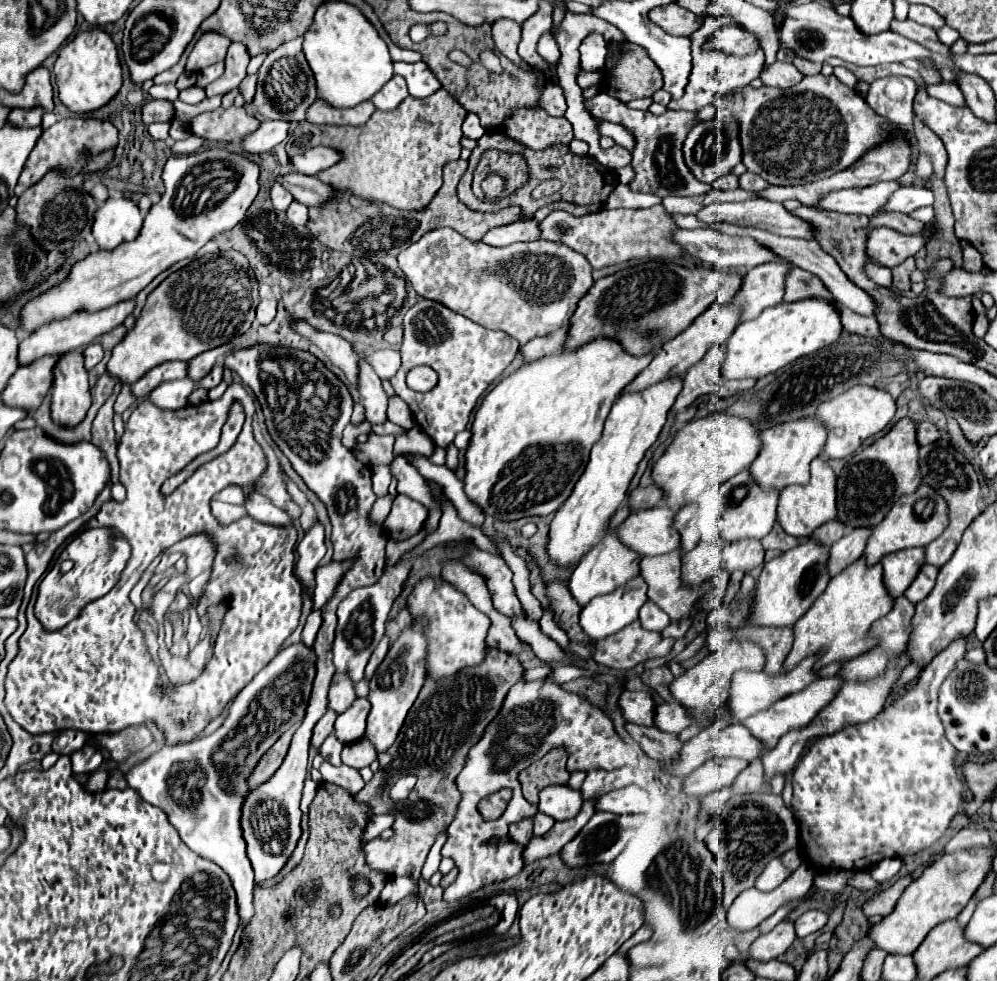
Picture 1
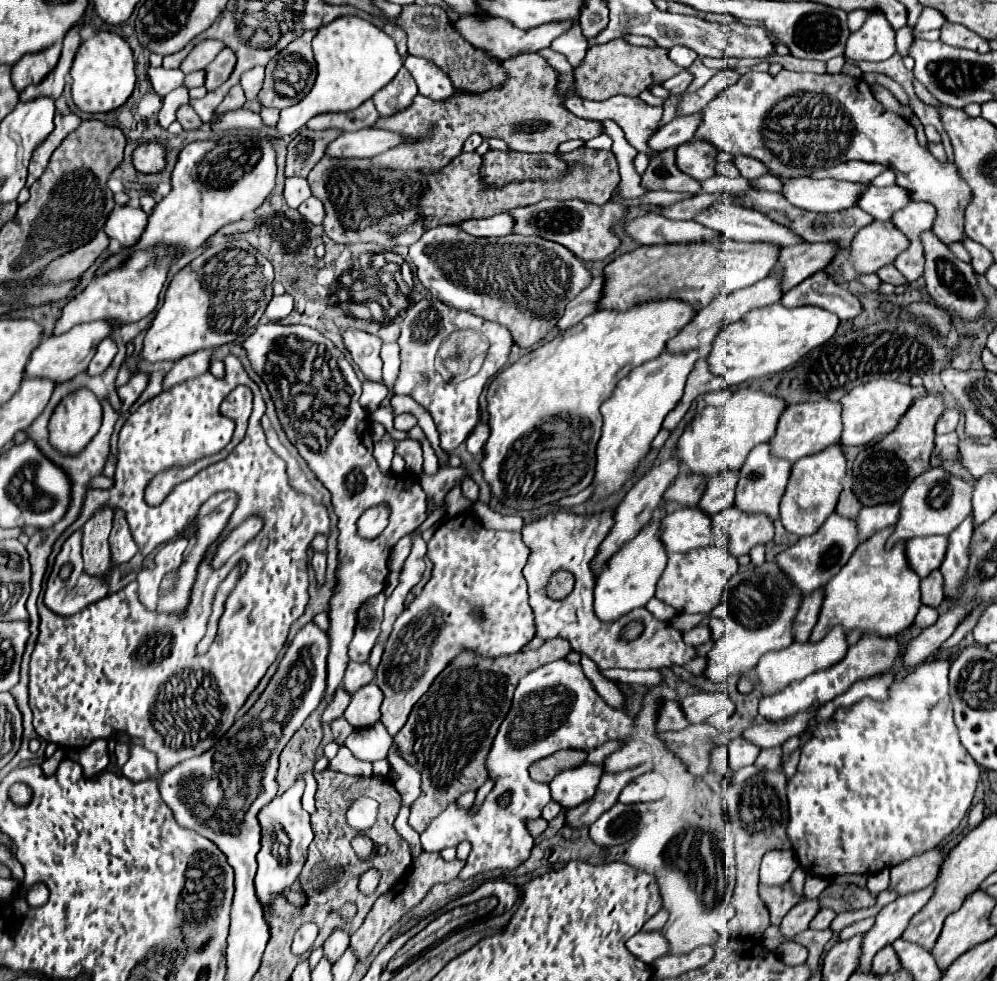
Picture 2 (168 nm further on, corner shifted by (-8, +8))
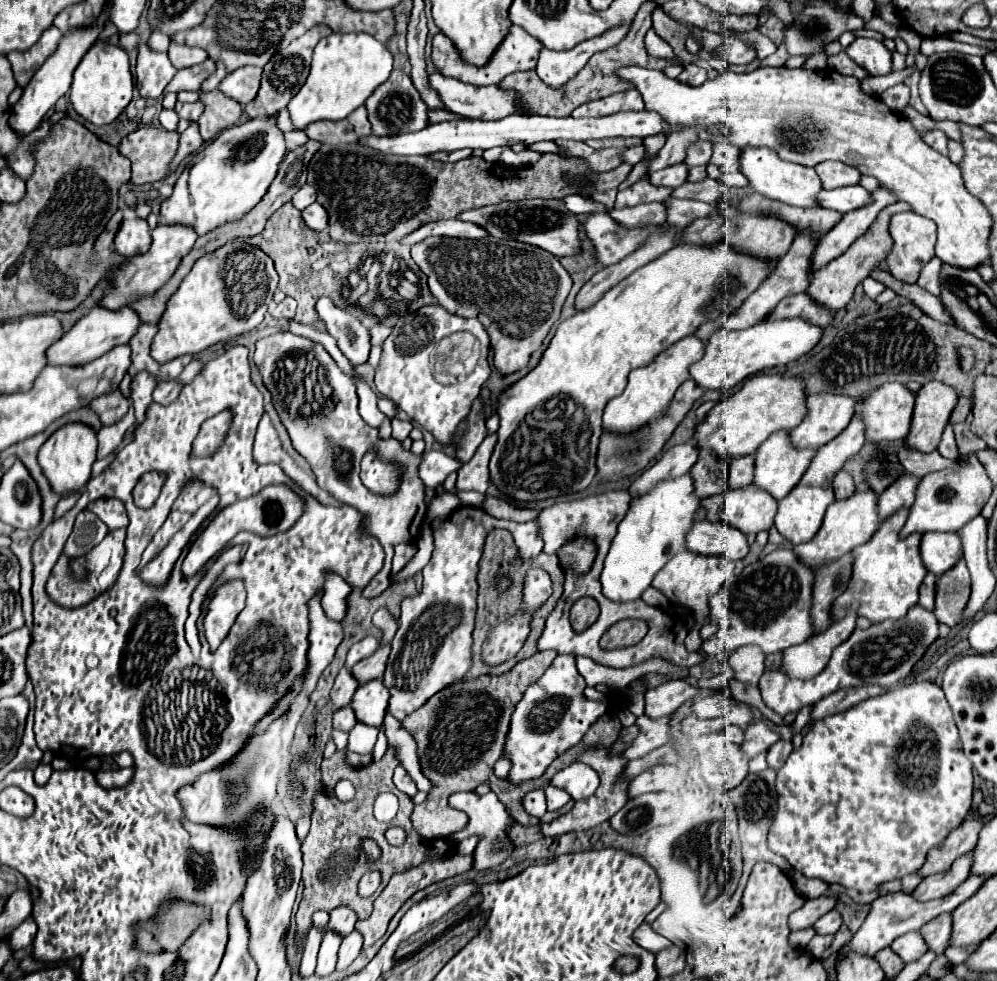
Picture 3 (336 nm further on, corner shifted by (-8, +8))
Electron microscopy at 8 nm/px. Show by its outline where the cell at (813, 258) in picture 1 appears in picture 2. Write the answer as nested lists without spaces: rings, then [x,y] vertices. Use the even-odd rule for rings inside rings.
[[[714,204],[698,214],[694,220],[712,230],[726,232],[726,238],[738,242],[768,242],[778,248],[804,244],[804,240],[800,240],[796,232],[784,228],[784,224],[768,220],[768,216],[764,216],[762,212],[736,208],[730,204]]]

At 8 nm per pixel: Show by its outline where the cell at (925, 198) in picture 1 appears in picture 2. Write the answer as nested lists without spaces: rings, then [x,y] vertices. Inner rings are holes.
[[[898,184],[888,188],[870,186],[858,202],[858,206],[876,220],[888,220],[894,216],[894,212],[898,212],[908,204],[910,204],[908,188],[900,188]]]

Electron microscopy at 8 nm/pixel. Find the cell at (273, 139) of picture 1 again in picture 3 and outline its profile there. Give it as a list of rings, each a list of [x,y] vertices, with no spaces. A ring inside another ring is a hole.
[[[330,34],[314,48],[310,74],[300,92],[290,100],[288,112],[296,128],[304,130],[318,120],[340,120],[366,102],[366,98],[388,80],[392,72],[392,54],[374,36],[358,34]]]

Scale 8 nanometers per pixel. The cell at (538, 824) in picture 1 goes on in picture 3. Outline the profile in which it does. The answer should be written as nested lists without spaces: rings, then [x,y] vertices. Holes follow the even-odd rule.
[[[546,784],[546,786],[544,786],[544,796],[546,796],[546,804],[548,804],[548,810],[550,810],[550,812],[562,808],[562,806],[570,800],[568,792],[564,792],[562,788],[556,788],[556,786],[552,786],[552,784]]]

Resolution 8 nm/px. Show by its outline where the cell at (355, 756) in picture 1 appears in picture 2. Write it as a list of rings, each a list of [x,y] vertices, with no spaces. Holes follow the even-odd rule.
[[[376,722],[372,728],[360,728],[360,730],[354,730],[344,746],[348,746],[348,750],[360,758],[360,760],[368,760],[368,762],[374,762],[374,760],[382,760],[388,756],[388,750],[392,746],[392,738],[390,734],[386,732],[384,724],[382,722]]]

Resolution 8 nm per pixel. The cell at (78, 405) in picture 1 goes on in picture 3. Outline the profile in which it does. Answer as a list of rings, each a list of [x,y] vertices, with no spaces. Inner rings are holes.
[[[66,424],[54,432],[38,452],[38,464],[48,478],[52,492],[58,496],[70,496],[80,492],[90,480],[90,470],[96,460],[96,432],[84,424]]]

